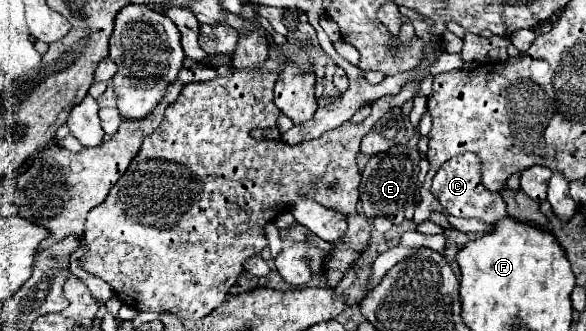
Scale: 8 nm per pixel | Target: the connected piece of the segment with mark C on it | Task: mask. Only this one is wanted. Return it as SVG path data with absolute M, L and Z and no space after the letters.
M464 153L464 155L458 155L450 161L446 161L440 171L434 175L434 181L432 181L432 193L434 197L442 203L442 207L446 207L450 211L450 215L454 217L476 217L484 223L496 223L500 221L502 217L506 217L506 205L504 205L504 199L500 193L490 193L482 187L482 181L480 181L480 159L478 155L474 153Z

